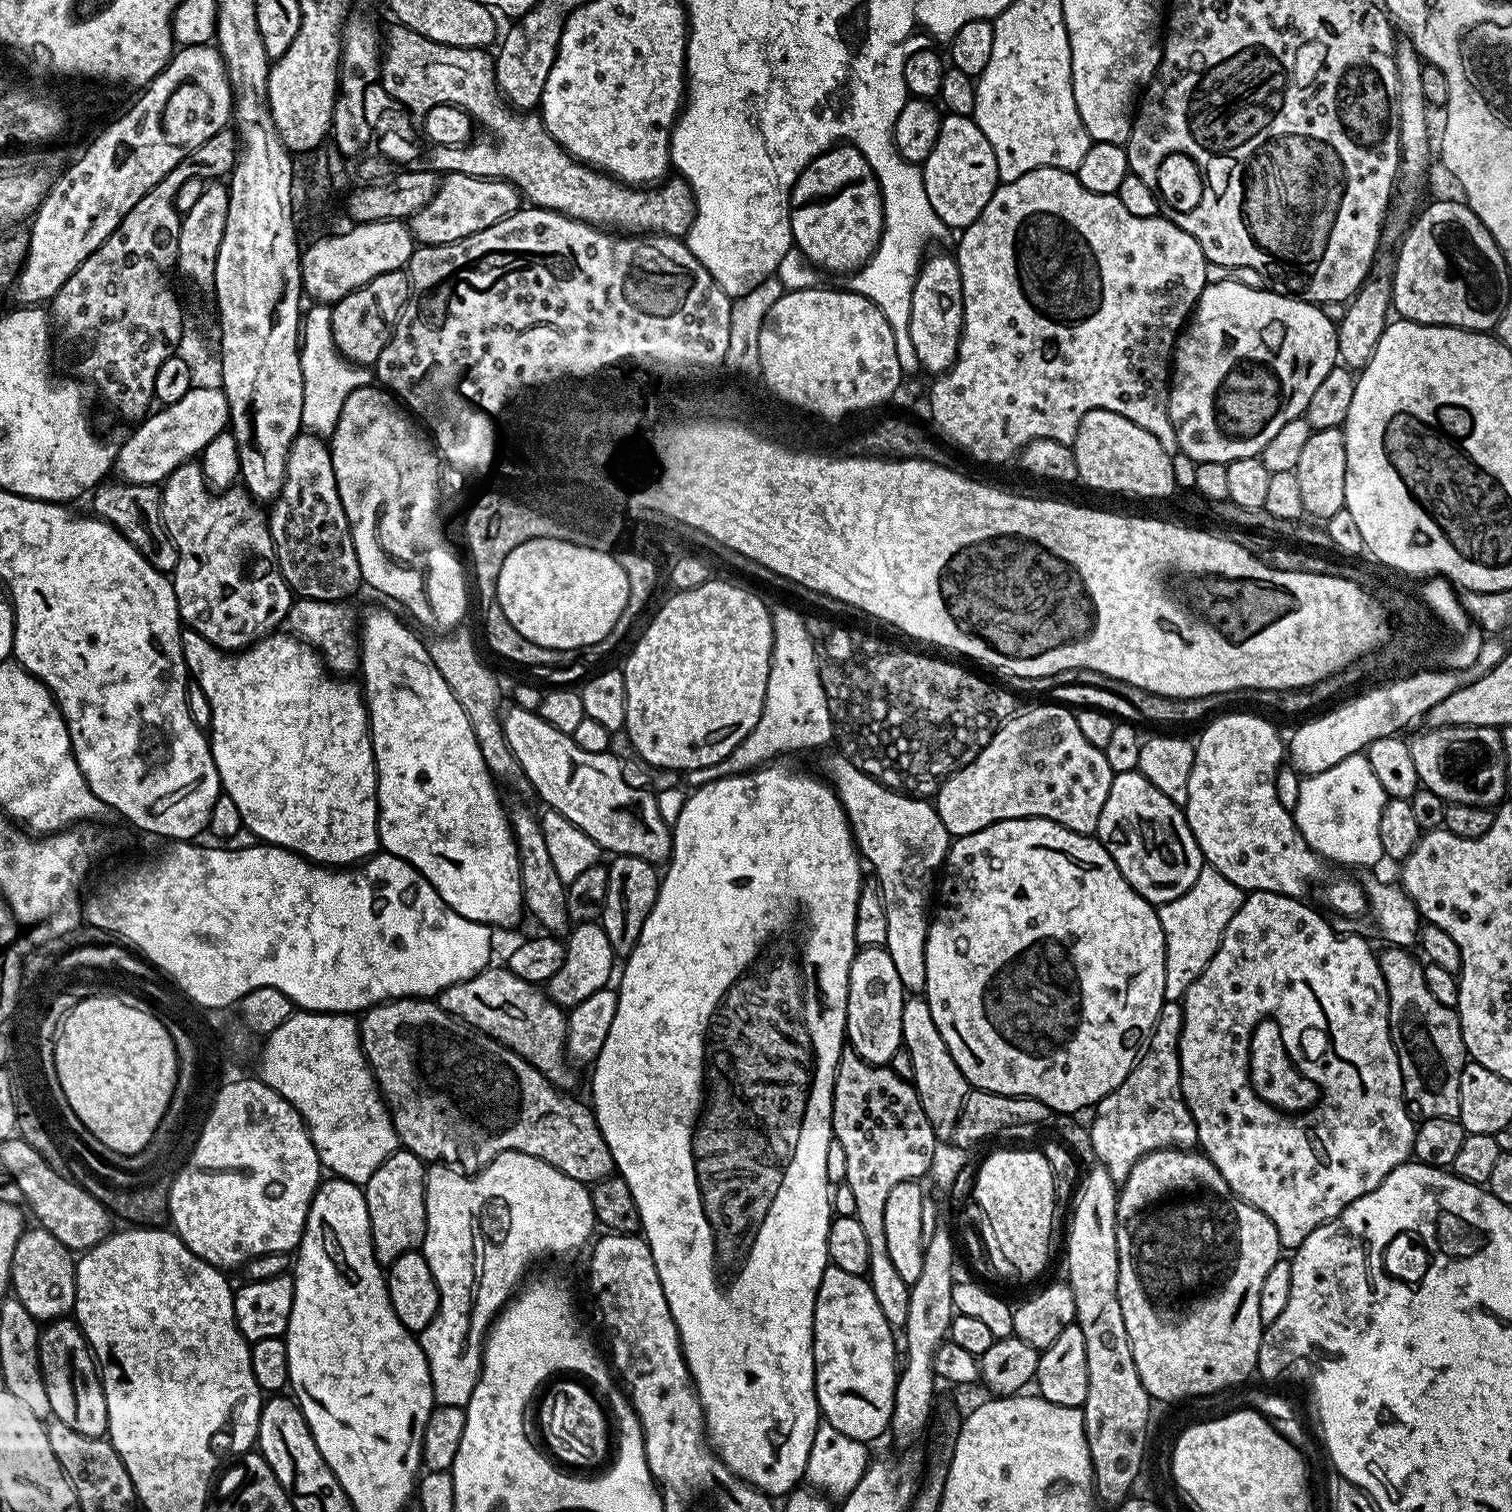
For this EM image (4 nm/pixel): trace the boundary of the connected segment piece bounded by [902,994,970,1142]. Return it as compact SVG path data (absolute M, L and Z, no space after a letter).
M916 994L905 999L902 1006L902 1034L902 1046L910 1050L910 1059L914 1061L914 1078L911 1083L922 1102L922 1110L937 1141L951 1141L956 1135L958 1118L962 1114L962 1106L968 1097L970 1085L962 1070L958 1070L958 1062L950 1058L950 1050L946 1050L946 1042L942 1042L938 1026L934 1026L934 1014L930 1014L930 1006L923 995Z

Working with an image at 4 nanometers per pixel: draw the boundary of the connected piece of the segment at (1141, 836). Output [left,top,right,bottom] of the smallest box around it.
[1095,770,1206,906]

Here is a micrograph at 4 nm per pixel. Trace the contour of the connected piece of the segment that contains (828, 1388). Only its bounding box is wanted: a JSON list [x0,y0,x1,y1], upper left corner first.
[812,1266,898,1442]

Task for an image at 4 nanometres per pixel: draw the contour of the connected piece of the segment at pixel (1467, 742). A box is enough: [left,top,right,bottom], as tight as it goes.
[1410,728,1506,808]

